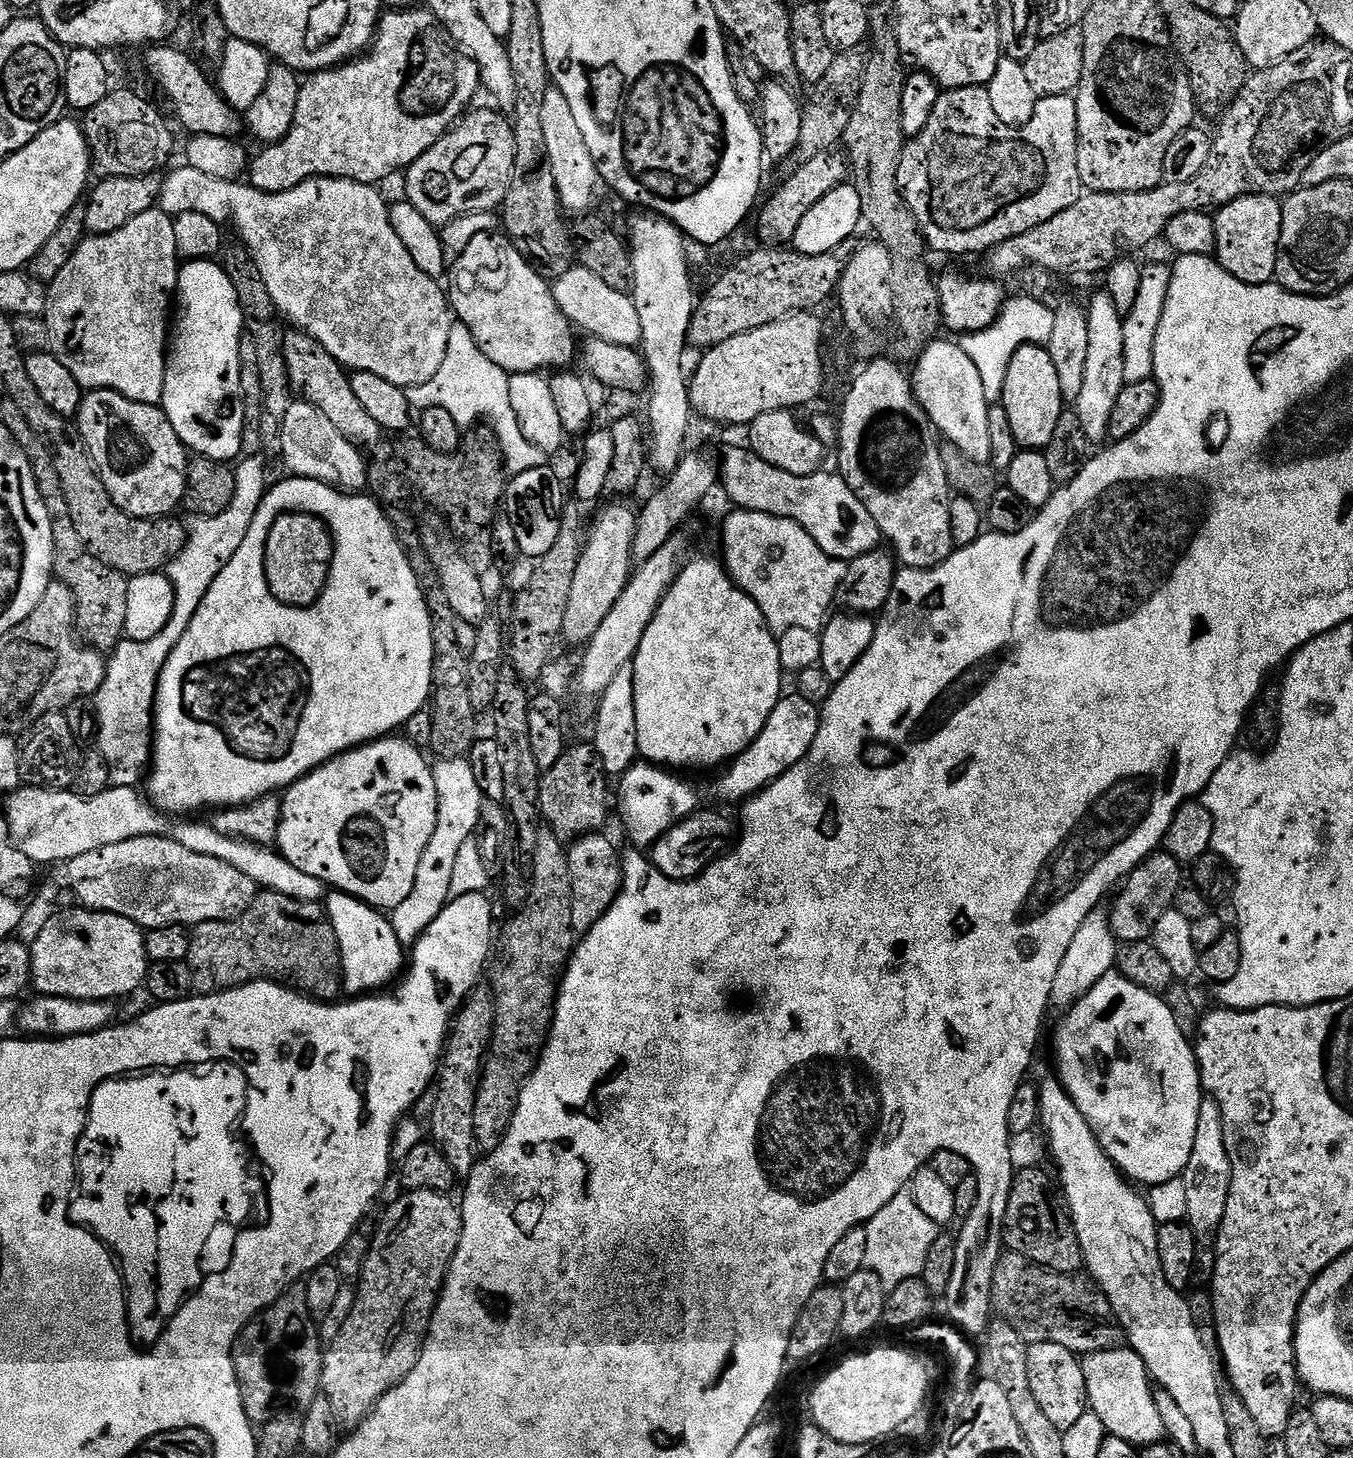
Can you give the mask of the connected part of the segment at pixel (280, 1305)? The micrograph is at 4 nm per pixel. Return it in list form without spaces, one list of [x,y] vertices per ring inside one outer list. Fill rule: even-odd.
[[[296,1286],[279,1296],[270,1307],[257,1314],[240,1331],[240,1336],[232,1348],[232,1361],[236,1367],[238,1386],[242,1394],[242,1406],[253,1425],[263,1426],[276,1417],[285,1414],[303,1414],[310,1402],[321,1395],[322,1374],[324,1373],[324,1353],[320,1341],[320,1330],[310,1306],[306,1302],[303,1287]]]

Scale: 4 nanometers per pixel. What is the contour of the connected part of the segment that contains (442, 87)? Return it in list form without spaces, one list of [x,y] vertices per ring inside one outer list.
[[[427,7],[385,11],[367,51],[335,68],[313,72],[301,83],[290,134],[276,144],[261,147],[261,152],[251,157],[247,179],[263,192],[294,190],[294,186],[317,176],[379,185],[379,180],[388,180],[395,172],[403,173],[442,139],[469,111],[468,103],[481,88],[476,61],[453,44],[440,20]]]

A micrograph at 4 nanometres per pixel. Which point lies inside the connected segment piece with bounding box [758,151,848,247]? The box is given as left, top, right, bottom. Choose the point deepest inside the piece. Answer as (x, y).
(779, 220)

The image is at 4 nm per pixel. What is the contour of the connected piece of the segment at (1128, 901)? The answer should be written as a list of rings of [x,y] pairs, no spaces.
[[[1157,850],[1146,857],[1123,881],[1119,889],[1120,897],[1116,905],[1110,908],[1112,933],[1116,935],[1117,941],[1124,944],[1151,941],[1154,926],[1158,926],[1158,918],[1162,918],[1162,914],[1175,905],[1176,895],[1185,880],[1185,869],[1168,852]]]

